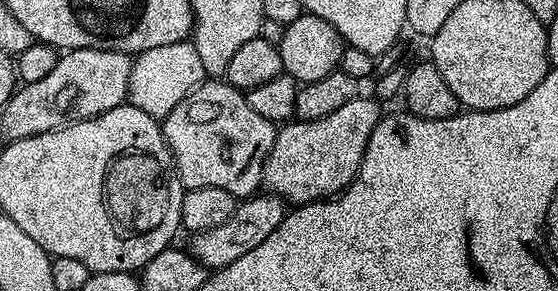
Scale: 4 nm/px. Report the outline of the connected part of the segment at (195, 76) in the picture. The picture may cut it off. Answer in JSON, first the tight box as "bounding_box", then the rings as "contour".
{"bounding_box":[128,40,206,119],"contour":[[[192,40],[167,43],[163,47],[152,47],[133,57],[131,79],[129,80],[128,104],[147,111],[147,115],[164,119],[176,105],[183,103],[188,93],[206,80],[199,51],[195,51]]]}

